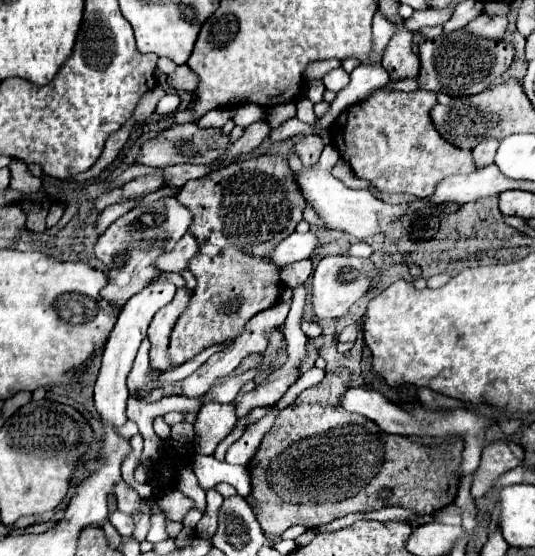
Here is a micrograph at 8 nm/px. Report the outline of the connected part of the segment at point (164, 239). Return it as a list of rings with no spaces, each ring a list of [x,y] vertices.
[[[164,197],[164,199],[158,199],[150,205],[140,205],[140,207],[134,207],[132,211],[128,211],[126,215],[122,215],[120,219],[116,219],[96,241],[94,245],[94,255],[104,263],[104,265],[114,265],[108,269],[108,277],[110,277],[110,283],[102,289],[102,297],[106,297],[108,301],[112,301],[116,307],[124,307],[124,303],[134,295],[134,293],[140,293],[144,287],[148,287],[152,283],[152,279],[160,273],[156,269],[156,257],[162,255],[162,253],[168,253],[174,249],[174,245],[178,243],[178,239],[188,231],[192,223],[192,215],[188,211],[188,207],[182,207],[182,203],[176,199],[176,197]]]

